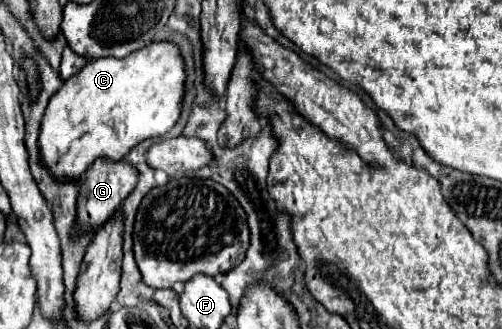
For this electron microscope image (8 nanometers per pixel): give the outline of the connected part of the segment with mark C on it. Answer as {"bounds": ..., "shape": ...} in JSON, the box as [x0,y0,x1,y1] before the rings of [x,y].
{"bounds":[39,43,183,181],"shape":[[[151,43],[145,49],[139,49],[125,59],[105,57],[89,61],[77,75],[63,81],[59,91],[49,99],[49,107],[41,119],[39,131],[39,165],[47,167],[49,175],[57,181],[79,181],[91,163],[99,157],[109,161],[121,161],[137,143],[149,137],[165,135],[181,113],[183,99],[183,59],[179,49],[169,43]]]}

